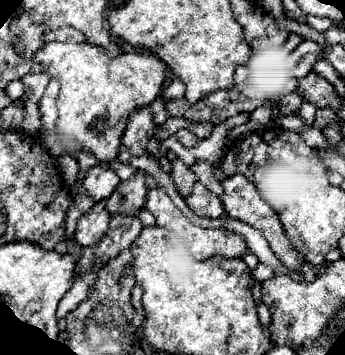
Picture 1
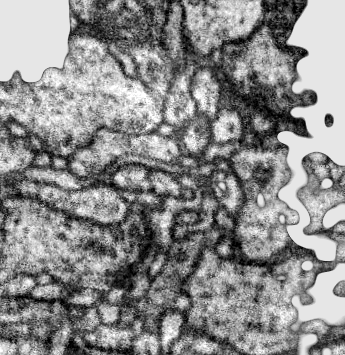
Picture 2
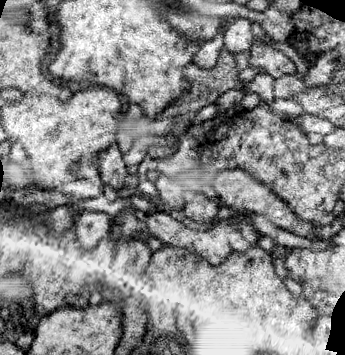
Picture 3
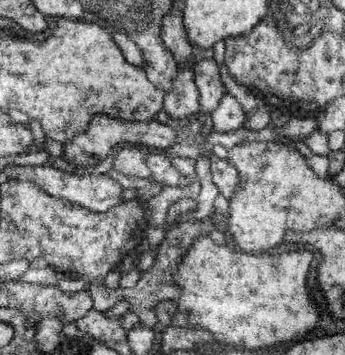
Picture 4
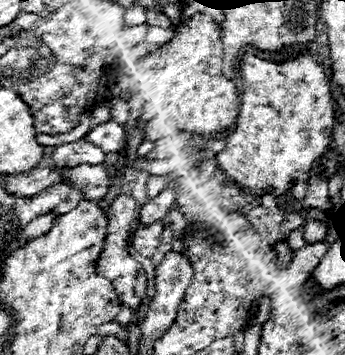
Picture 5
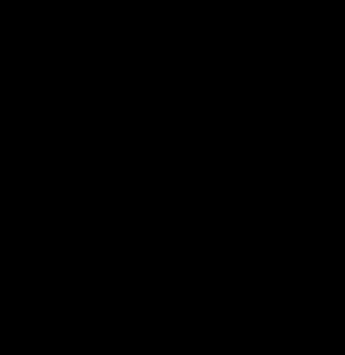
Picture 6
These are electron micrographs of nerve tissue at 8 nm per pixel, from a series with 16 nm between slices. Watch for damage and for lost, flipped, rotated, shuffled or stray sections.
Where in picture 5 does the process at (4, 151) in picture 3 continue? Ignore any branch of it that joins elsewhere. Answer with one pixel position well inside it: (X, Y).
(154, 18)

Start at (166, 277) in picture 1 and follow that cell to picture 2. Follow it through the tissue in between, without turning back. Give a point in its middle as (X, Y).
(66, 96)

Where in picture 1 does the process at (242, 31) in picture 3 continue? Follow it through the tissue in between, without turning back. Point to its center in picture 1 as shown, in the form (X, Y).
(297, 63)

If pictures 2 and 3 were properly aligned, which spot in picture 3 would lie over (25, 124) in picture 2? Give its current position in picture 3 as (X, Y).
(284, 291)

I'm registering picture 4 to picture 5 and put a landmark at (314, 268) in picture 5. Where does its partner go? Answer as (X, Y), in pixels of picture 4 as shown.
(104, 344)

